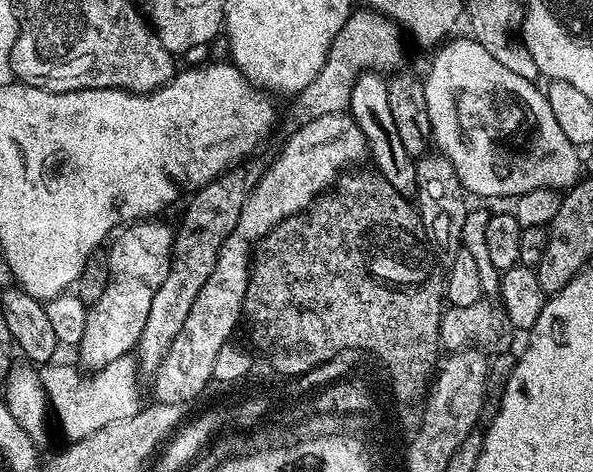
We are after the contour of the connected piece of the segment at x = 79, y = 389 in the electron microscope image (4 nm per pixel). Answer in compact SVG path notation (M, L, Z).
M132 356L115 359L115 363L107 363L102 369L85 375L89 376L85 378L81 378L82 370L77 369L66 371L65 393L54 392L51 397L56 420L57 417L61 420L70 442L85 439L107 423L130 418L142 409L143 400L137 394L138 364Z

